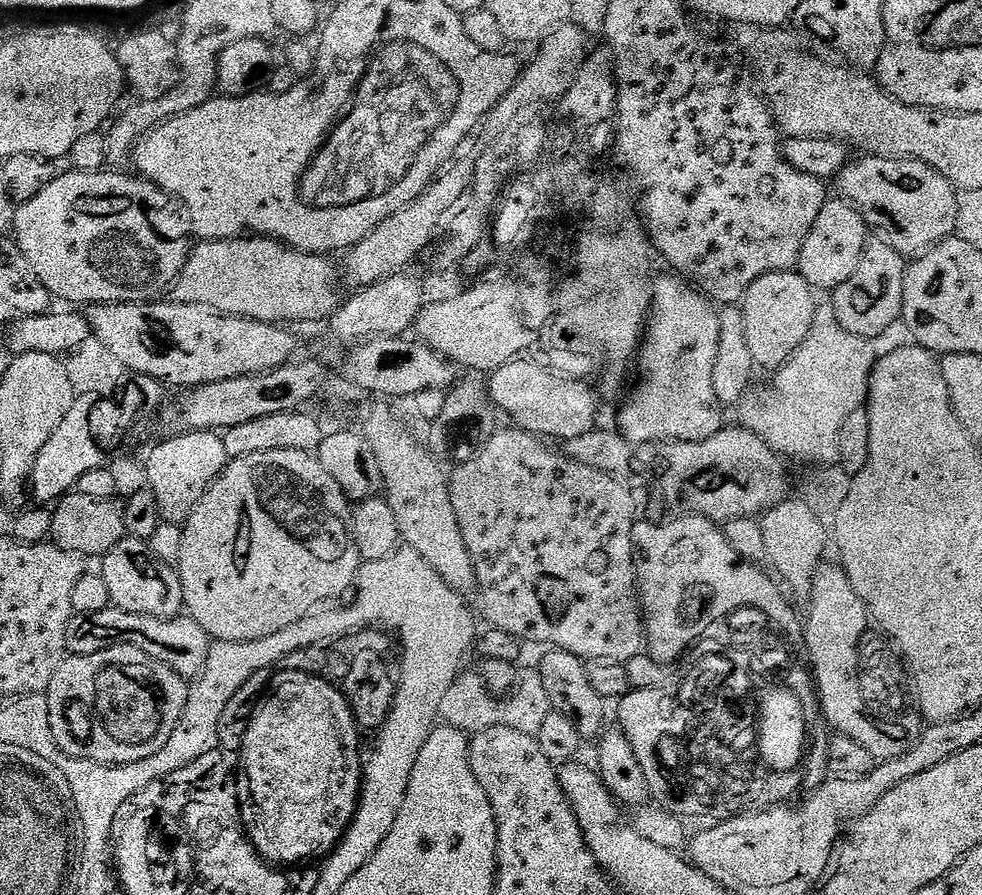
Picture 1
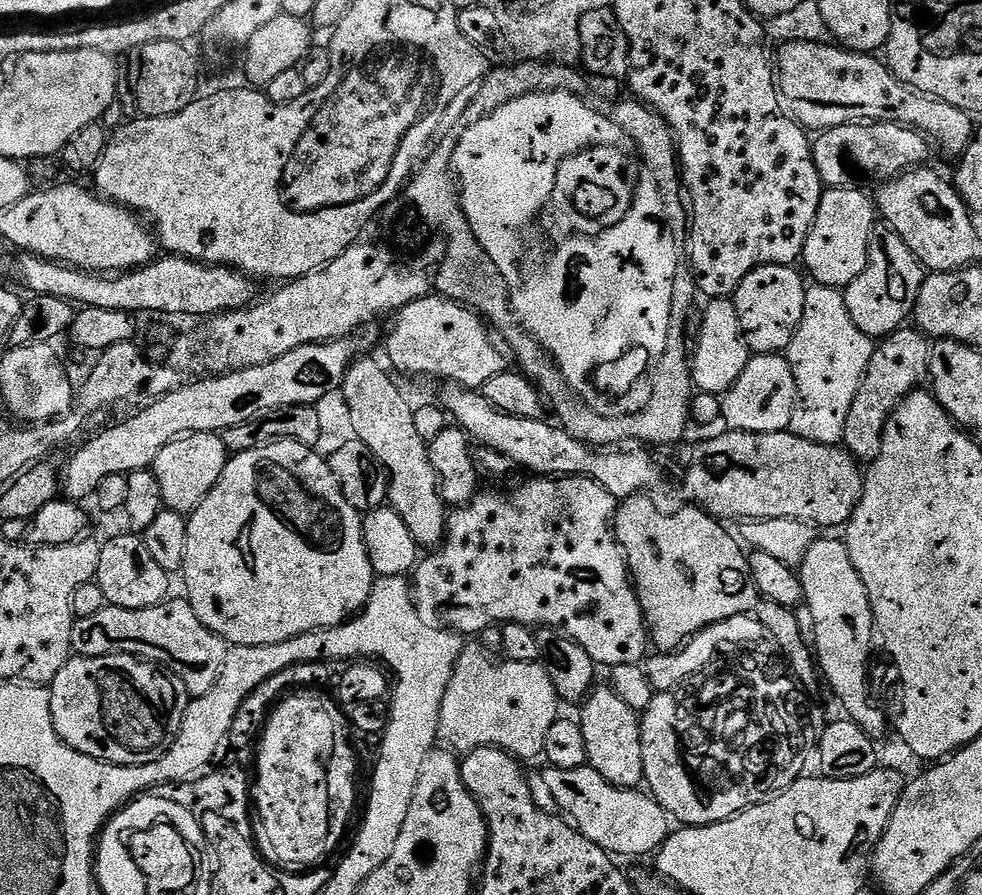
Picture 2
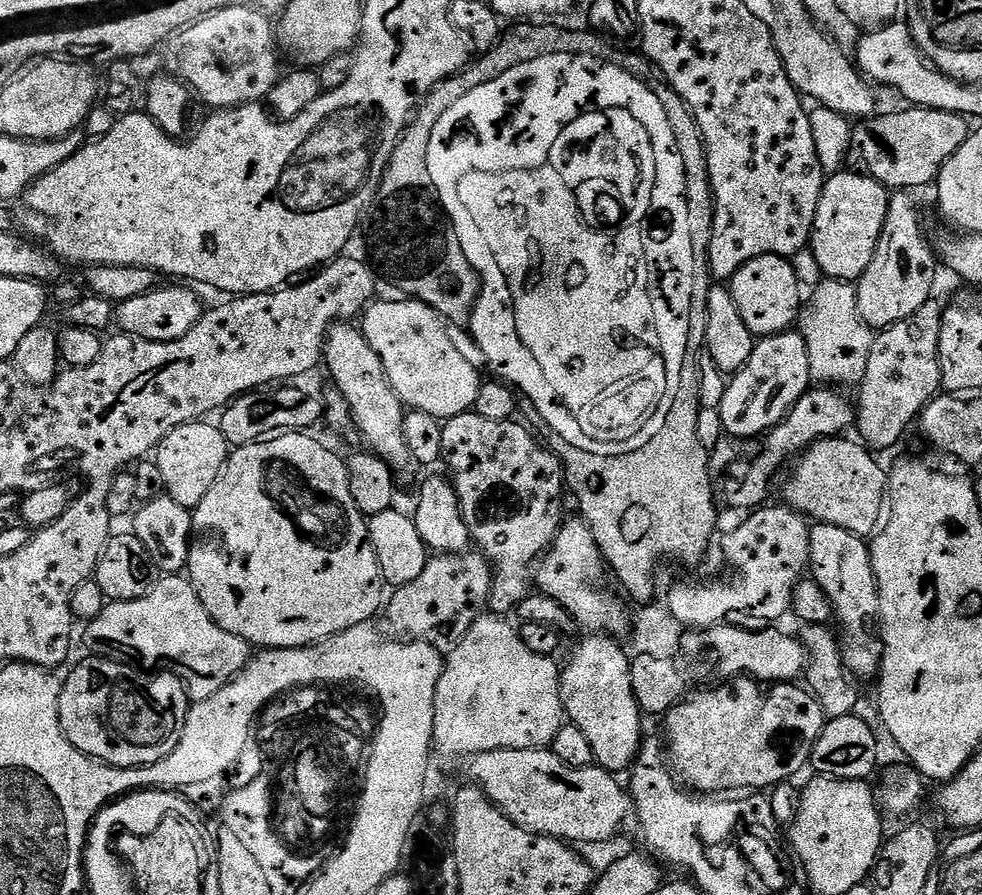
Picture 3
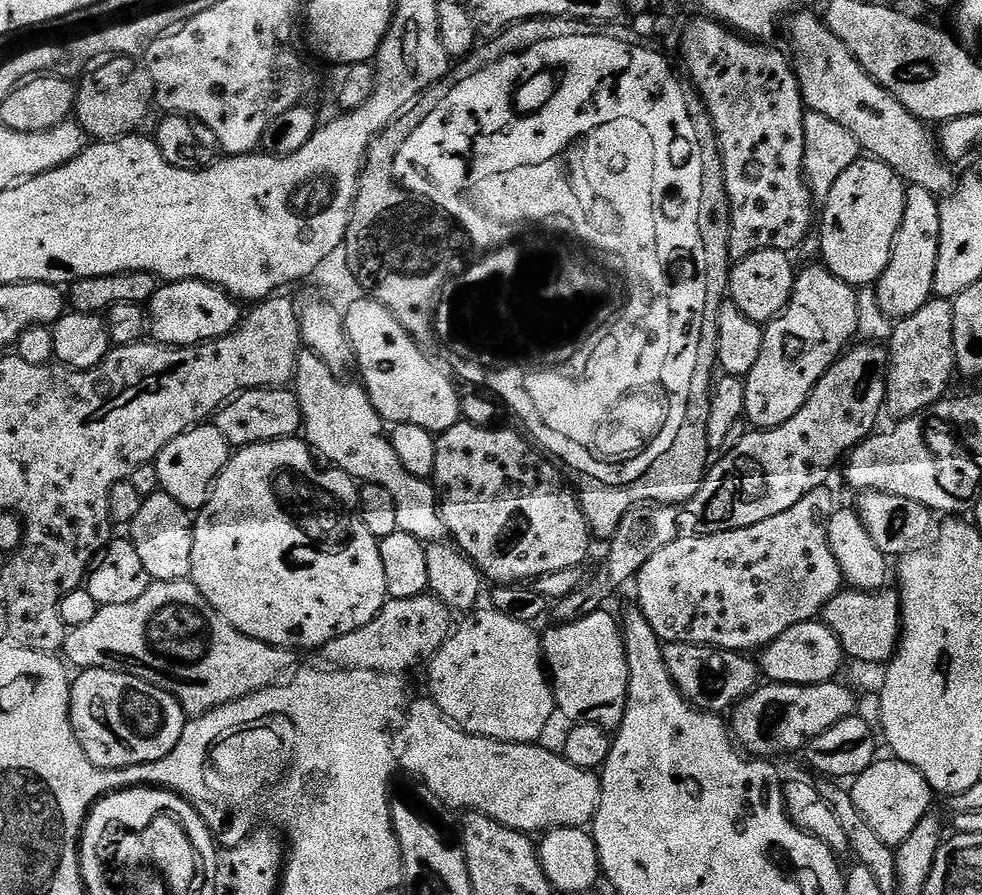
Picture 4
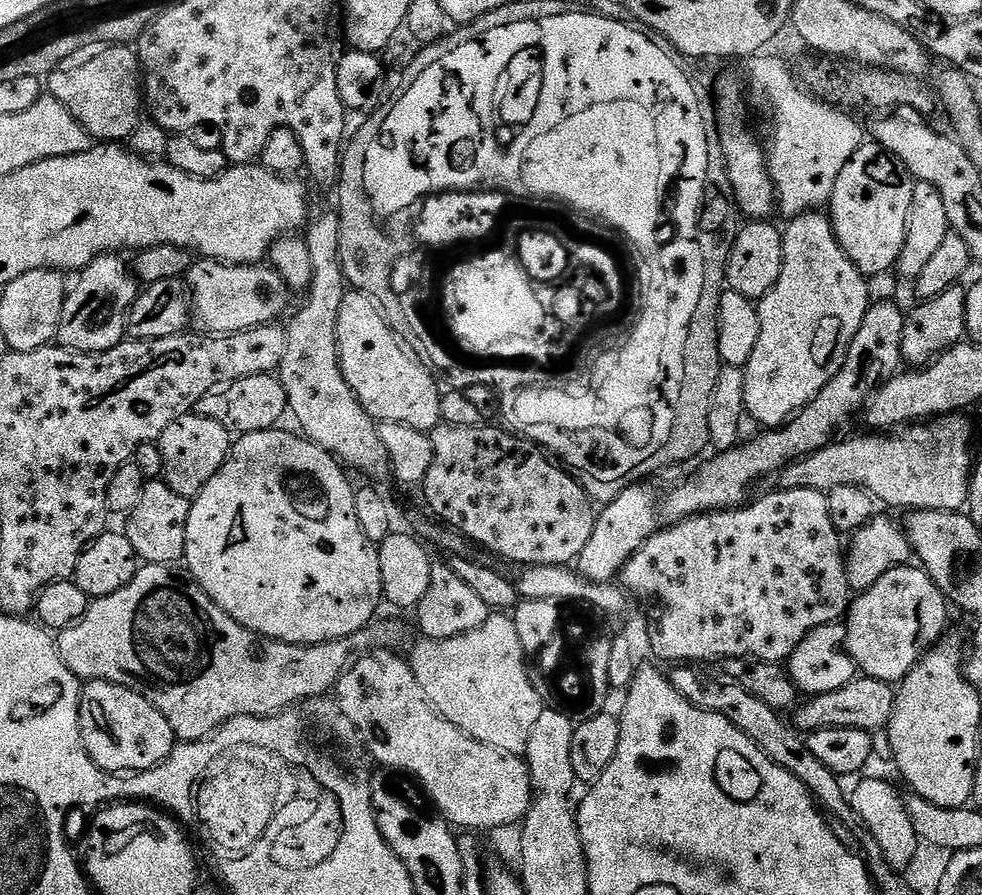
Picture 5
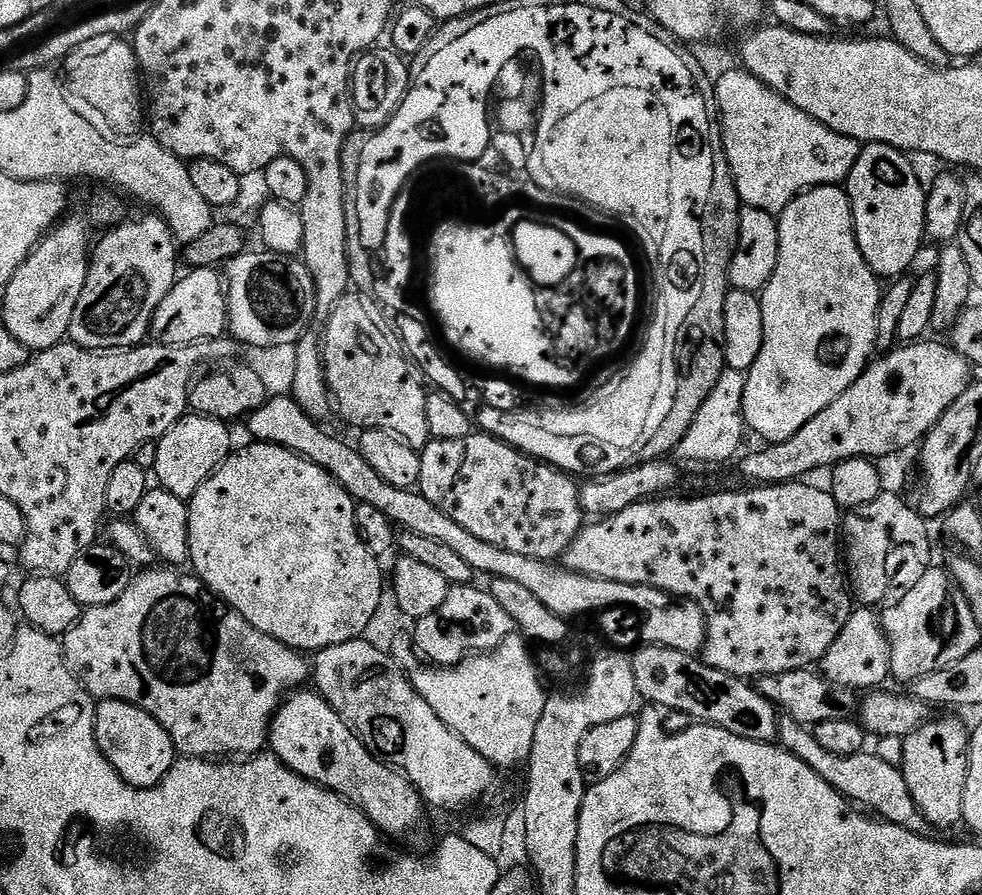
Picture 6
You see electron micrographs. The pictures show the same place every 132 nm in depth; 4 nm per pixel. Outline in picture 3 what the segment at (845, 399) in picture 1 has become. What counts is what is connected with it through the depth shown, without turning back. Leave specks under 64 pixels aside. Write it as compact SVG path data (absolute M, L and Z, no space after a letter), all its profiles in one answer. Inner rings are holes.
M821 279L821 284L812 292L812 297L807 297L802 311L798 317L798 331L802 339L806 342L806 354L810 358L810 374L813 381L819 382L824 386L838 386L836 384L855 385L866 374L866 362L870 362L870 350L874 339L873 329L869 328L868 323L858 314L858 294L856 293L856 284L846 280Z

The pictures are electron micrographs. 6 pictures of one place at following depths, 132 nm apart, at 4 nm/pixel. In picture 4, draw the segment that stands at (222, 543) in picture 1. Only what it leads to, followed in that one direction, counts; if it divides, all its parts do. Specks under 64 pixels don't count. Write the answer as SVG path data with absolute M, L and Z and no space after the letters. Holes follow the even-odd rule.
M281 438L278 440L262 440L253 444L237 447L229 455L228 464L220 472L220 477L212 485L208 501L199 509L194 520L194 550L192 551L192 571L190 579L196 589L242 634L255 640L261 640L275 648L297 650L296 648L323 649L324 645L336 640L342 634L350 634L362 626L369 624L389 599L386 586L386 570L382 570L382 554L380 540L369 530L360 513L360 490L351 472L335 466L323 466L314 455L313 449L300 438Z

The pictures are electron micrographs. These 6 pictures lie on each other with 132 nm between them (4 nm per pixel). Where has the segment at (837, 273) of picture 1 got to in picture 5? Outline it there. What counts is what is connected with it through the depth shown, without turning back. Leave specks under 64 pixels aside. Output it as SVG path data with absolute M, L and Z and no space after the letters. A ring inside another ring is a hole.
M875 142L863 144L838 174L830 201L832 229L850 262L865 278L892 272L899 265L916 183L907 166Z

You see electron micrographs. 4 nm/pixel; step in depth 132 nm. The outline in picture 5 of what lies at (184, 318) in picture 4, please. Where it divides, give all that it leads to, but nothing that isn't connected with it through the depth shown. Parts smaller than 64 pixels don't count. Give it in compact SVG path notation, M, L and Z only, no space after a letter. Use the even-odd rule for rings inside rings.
M203 258L197 259L193 263L186 275L186 287L190 297L190 320L193 325L197 324L201 333L209 336L231 336L233 332L248 332L252 328L261 328L267 324L275 324L281 318L280 315L288 308L288 299L290 299L290 293L286 282L279 274L277 274L275 268L271 266L245 266L242 264L219 264L216 260L205 260Z

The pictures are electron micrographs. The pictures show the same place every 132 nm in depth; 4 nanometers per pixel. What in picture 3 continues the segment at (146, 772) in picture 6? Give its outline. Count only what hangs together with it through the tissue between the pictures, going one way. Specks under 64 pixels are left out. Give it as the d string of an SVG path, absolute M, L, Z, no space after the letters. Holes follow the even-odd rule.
M97 655L88 659L63 677L60 689L60 725L71 744L114 768L140 768L170 755L190 707L184 682L167 670L141 670Z

